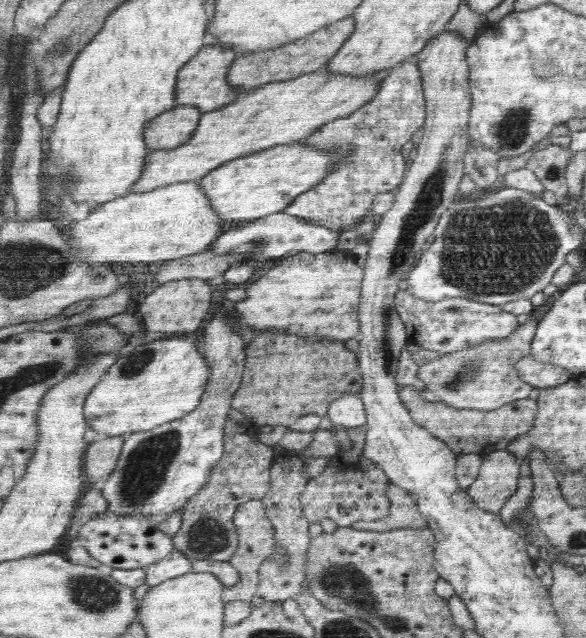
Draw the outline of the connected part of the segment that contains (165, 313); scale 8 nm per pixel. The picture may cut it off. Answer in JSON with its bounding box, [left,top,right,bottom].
[140,278,215,335]

